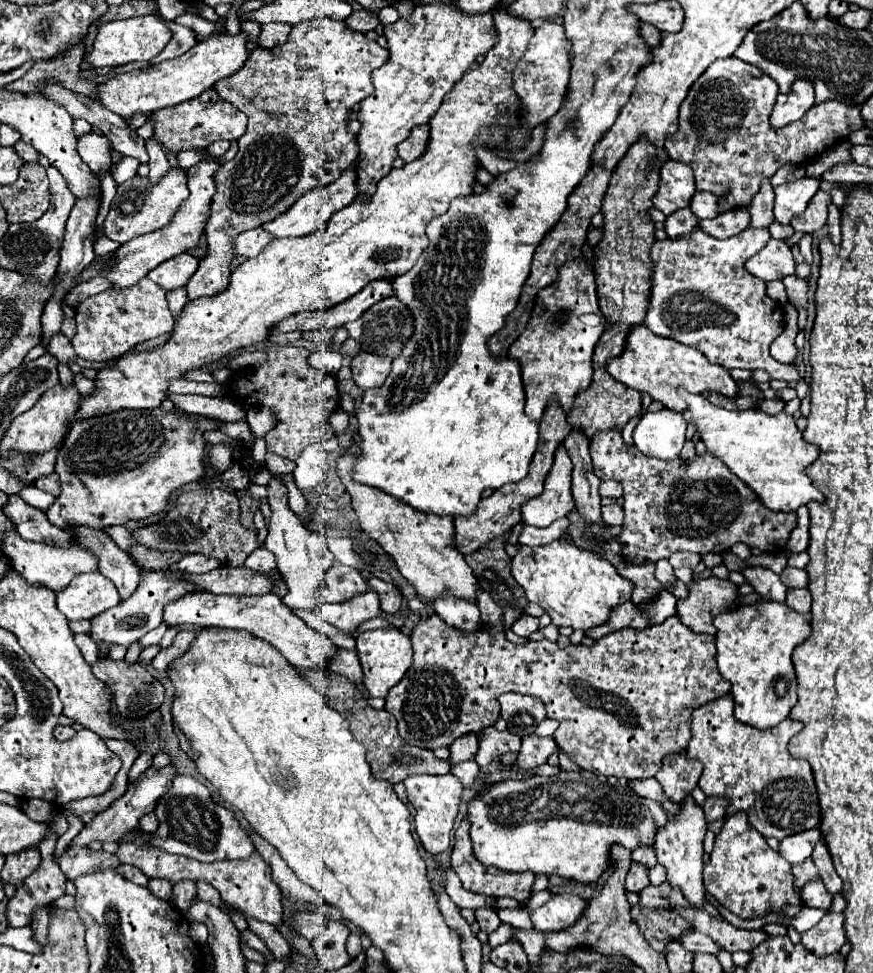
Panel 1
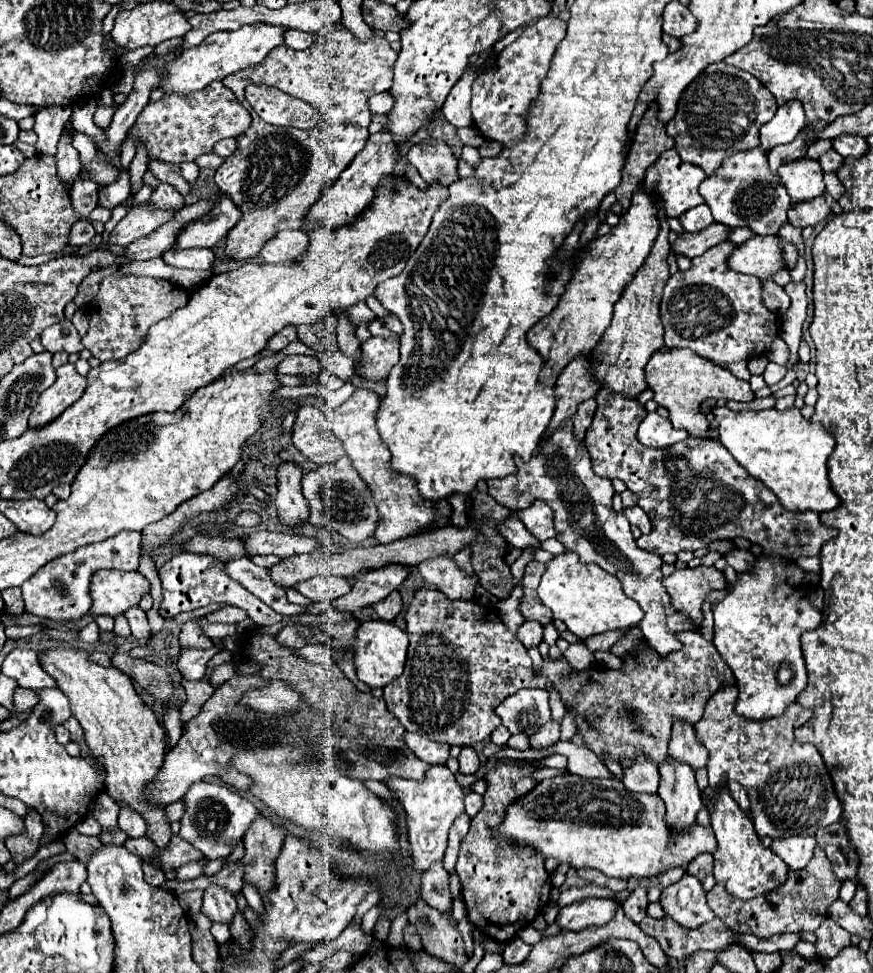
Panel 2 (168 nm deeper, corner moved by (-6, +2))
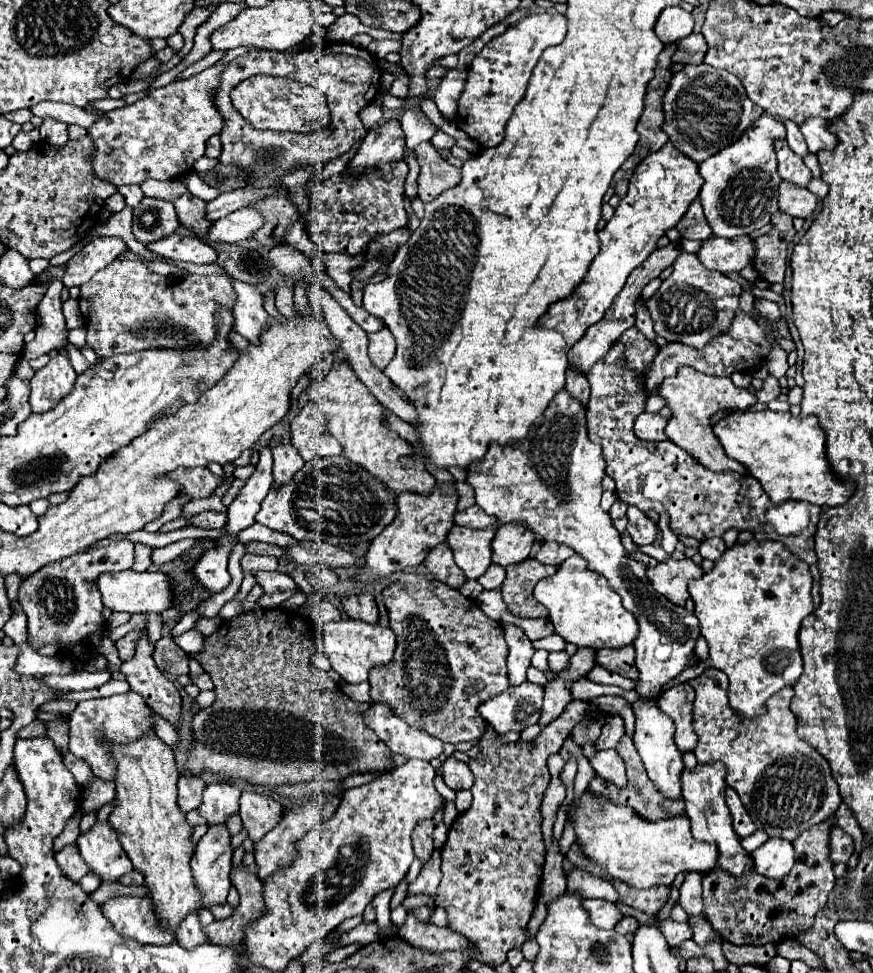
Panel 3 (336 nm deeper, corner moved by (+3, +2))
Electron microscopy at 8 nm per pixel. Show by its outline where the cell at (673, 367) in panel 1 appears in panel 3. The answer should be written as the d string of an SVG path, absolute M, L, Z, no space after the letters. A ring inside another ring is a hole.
M682 367L676 377L664 379L658 393L668 401L668 407L672 409L672 417L666 425L666 435L670 441L686 449L686 453L706 469L712 469L716 473L736 471L740 475L748 475L742 463L730 459L724 453L724 447L712 431L712 417L718 411L746 411L756 403L756 395L750 395L746 389L736 387L730 377L706 377L704 373L690 367Z

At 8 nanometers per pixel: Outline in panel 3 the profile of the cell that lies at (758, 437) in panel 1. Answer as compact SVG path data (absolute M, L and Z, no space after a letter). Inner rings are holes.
M770 409L730 413L714 425L714 433L726 455L742 463L748 473L760 481L772 503L794 499L820 507L836 507L846 503L854 493L854 481L842 481L830 469L826 457L826 433L814 415L792 417L792 413L774 413Z

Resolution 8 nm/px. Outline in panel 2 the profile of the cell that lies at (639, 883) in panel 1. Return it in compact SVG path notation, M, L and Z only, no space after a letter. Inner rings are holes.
M637 887L635 891L631 891L631 895L625 899L623 903L623 911L627 913L627 917L631 917L635 923L639 923L645 917L645 909L647 909L647 889L645 887Z

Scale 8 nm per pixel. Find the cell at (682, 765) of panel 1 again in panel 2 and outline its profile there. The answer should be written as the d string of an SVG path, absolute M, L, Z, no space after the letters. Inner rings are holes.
M675 725L675 733L671 735L669 759L681 761L693 767L693 771L703 769L709 761L707 749L697 741L695 729L691 725Z

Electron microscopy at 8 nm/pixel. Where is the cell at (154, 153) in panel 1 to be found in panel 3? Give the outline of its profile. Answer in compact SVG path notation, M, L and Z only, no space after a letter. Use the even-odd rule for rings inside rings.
M144 197L140 205L134 209L132 233L144 245L172 235L178 227L180 221L176 217L174 205L168 201Z

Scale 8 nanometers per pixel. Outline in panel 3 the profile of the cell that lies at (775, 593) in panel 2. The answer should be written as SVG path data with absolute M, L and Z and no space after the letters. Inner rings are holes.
M756 541L734 543L724 551L724 555L714 561L712 571L704 573L700 579L688 583L690 599L694 601L694 615L700 621L702 637L710 647L710 659L704 661L706 667L722 669L728 679L728 699L734 711L756 717L766 711L766 701L786 685L794 685L802 675L802 657L798 645L800 623L806 615L814 611L812 607L812 575L808 563L792 555L780 541Z

